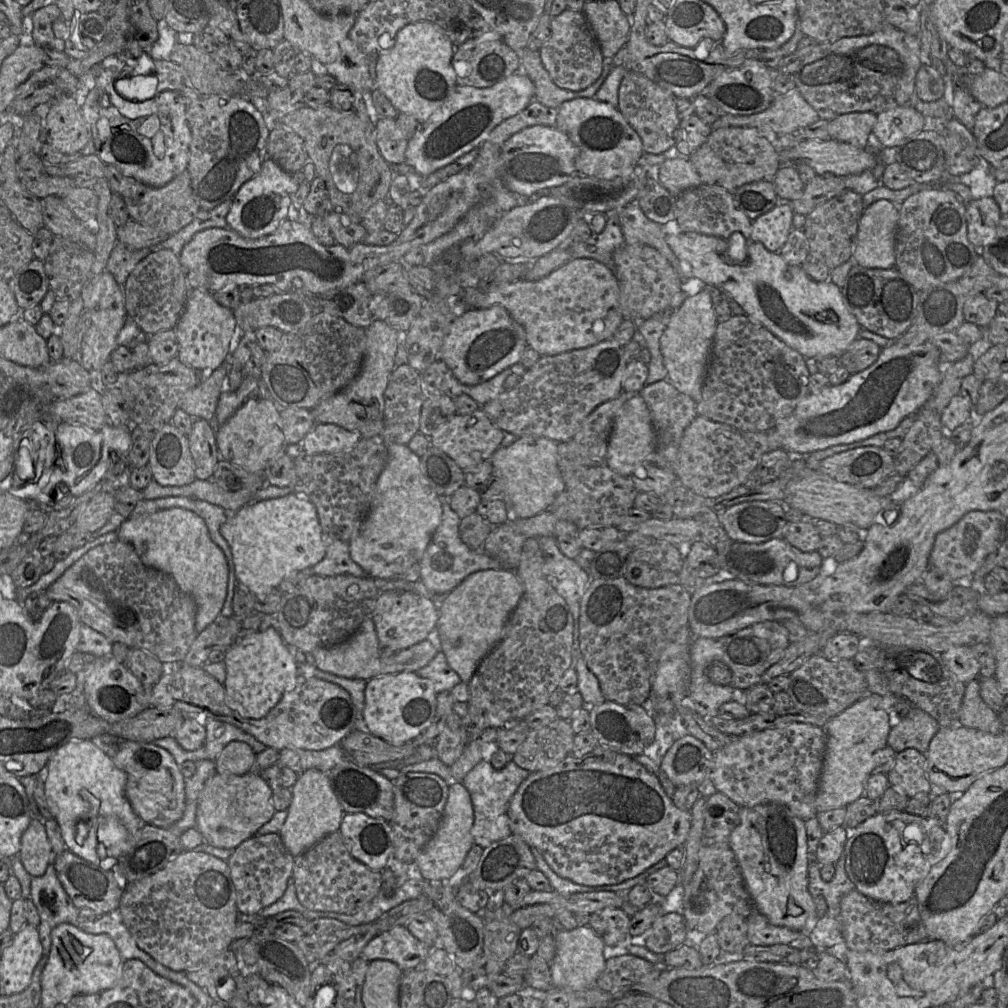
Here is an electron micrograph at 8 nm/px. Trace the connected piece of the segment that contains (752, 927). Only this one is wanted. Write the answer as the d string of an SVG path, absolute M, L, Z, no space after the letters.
M754 910L745 921L749 943L755 946L789 945L793 940L803 935L801 931L771 924L757 910Z

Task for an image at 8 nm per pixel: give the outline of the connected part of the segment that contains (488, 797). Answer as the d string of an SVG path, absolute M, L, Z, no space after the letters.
M480 738L474 741L479 744L482 761L465 776L463 785L471 796L474 809L471 835L475 844L486 848L493 842L502 840L512 834L507 815L508 805L512 796L530 772L520 768L513 760L507 761L506 765L500 770L494 769L490 761L493 754L500 750L496 741L485 742Z

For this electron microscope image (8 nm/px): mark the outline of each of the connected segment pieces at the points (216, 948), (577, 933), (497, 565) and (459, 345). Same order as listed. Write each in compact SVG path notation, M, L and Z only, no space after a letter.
M183 851L161 870L129 882L119 904L123 923L137 945L160 964L187 971L230 948L237 924L236 894L228 862L205 852Z
M576 927L573 930L555 934L556 953L550 963L552 986L572 991L582 991L595 987L596 980L605 968L604 943L589 927Z
M442 498L442 519L434 532L432 539L425 550L422 559L419 561L420 563L420 582L422 583L424 589L423 595L438 605L441 602L441 599L450 593L456 586L458 586L465 578L469 575L481 571L481 570L499 570L502 569L503 566L499 560L493 558L486 554L484 550L473 551L470 550L461 540L459 535L459 525L461 522L461 518L452 510L449 498Z
M494 305L486 309L469 310L452 321L440 350L440 360L446 363L459 382L477 385L520 363L527 347L524 328L503 306Z

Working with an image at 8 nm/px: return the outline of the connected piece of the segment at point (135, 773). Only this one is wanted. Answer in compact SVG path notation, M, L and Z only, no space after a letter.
M94 737L92 740L112 758L118 768L126 773L126 797L144 824L169 828L182 817L186 800L186 779L167 750L154 743L125 739L118 739L114 745L104 743L100 737Z

